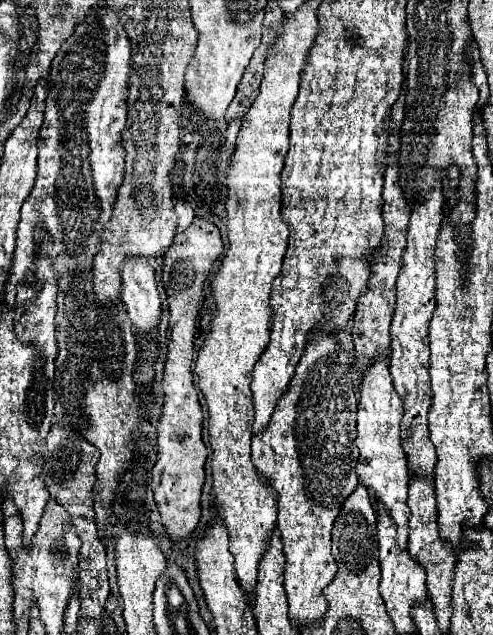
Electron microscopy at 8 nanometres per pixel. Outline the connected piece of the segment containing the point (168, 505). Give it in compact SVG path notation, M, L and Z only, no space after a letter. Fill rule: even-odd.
M196 216L186 230L180 230L174 236L172 246L164 252L164 264L162 264L162 286L168 294L170 324L168 324L168 338L166 338L168 356L166 356L164 378L162 378L164 406L162 406L162 416L158 420L158 426L156 426L158 460L152 468L152 490L154 490L154 500L158 504L158 510L162 514L162 524L174 542L186 540L190 532L196 530L198 520L200 520L200 492L204 486L204 462L206 462L208 450L202 444L202 408L200 408L198 392L196 392L194 378L192 378L192 356L194 356L194 334L198 328L198 312L200 312L200 302L204 294L204 280L208 278L222 250L224 250L224 244L220 238L220 230L212 222Z

